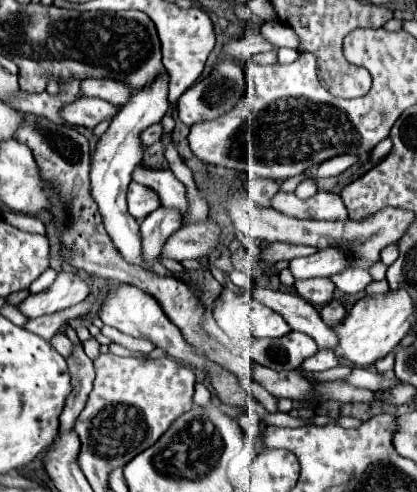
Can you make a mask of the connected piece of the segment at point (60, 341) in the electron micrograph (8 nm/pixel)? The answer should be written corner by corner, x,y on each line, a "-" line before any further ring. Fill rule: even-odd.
56,333
52,339
50,339
52,347
62,355
62,357
68,357
72,355
72,341
64,335
64,333

